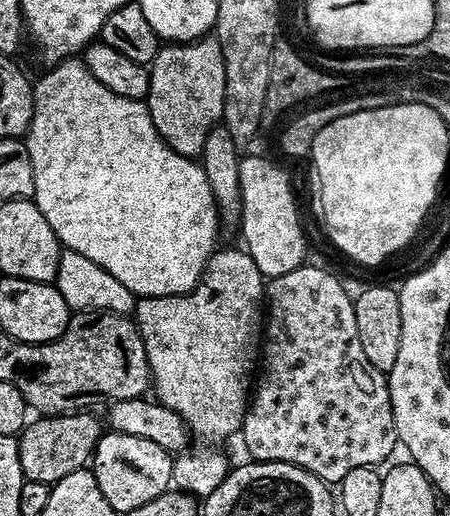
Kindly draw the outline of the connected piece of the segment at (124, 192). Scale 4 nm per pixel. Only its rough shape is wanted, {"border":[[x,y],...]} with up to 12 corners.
{"border":[[81,59],[33,85],[33,202],[138,298],[219,247],[197,159]]}

